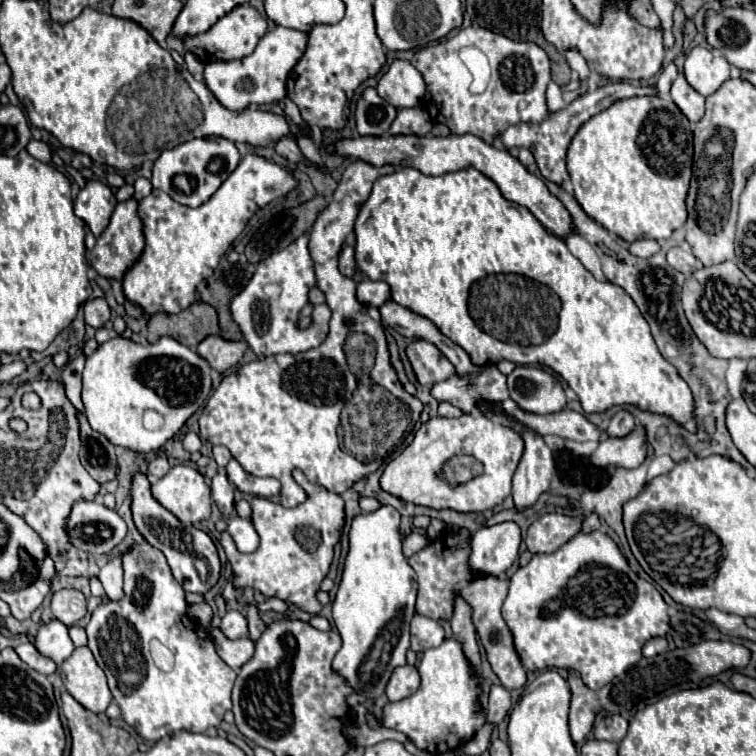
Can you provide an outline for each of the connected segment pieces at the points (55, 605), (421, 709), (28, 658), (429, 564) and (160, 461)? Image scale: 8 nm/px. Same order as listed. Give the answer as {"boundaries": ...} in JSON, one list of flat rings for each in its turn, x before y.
{"boundaries":[[[77,589,55,591,53,593,53,599,51,599,51,611,67,627,77,625,79,619,87,613,85,595,81,591,77,591]],[[445,639,439,647,427,649,419,661,421,685,409,697,397,703,387,703,383,707,383,719,377,721,375,715,367,715,367,725,371,729,389,727,403,731,419,749,425,749,433,755,455,749,461,741,469,741,475,731,485,723,485,713,481,707,475,707,475,701,481,693,481,679,471,677,469,661,463,655,461,643,457,639]],[[33,643,19,645,19,647,15,647,15,651,17,651,17,655,19,655,31,669,35,669,35,671,39,671,39,673,43,673,43,675,51,675,51,673,57,671,57,665,55,665,51,659,43,657,43,655,35,649]],[[459,529,457,533,443,531,435,541,431,541,425,549,409,557,409,565,417,573,419,595,417,595,417,613,429,619,445,619,451,621,453,617,453,603,455,597,463,597,471,607,471,619,477,629,477,635,487,651,487,661,491,663,493,673,499,677,501,685,507,689,521,689,527,681,525,669,513,645,513,635,501,615,501,605,507,597,507,579,499,579,493,575,479,575,469,569,469,539,471,533,467,529]],[[155,457,151,463,149,463,149,473,155,475,155,477,163,477,167,471,169,471,169,463,165,457]]]}

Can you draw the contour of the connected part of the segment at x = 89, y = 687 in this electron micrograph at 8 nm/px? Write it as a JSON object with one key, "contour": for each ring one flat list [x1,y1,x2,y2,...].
{"contour":[[77,647,69,659,65,659,65,663,61,663,59,667,63,683,67,687,67,691,89,711,93,713,103,713,109,703,111,703,111,691,107,687,107,679,103,669,97,665,97,661,93,659,93,653,89,651,89,647]]}

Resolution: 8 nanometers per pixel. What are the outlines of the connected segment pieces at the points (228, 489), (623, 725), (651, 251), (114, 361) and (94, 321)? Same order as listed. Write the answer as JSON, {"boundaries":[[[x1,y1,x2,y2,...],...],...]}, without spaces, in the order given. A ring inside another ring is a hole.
{"boundaries":[[[217,473,211,479,211,497,215,501,215,505,219,507,219,511,223,513,223,517,233,515,235,507,233,507,233,485,227,481,225,473]],[[603,715,595,721,593,735,595,739,619,743,627,733,627,721,621,715]],[[639,239,629,245,629,251,637,257,651,257,659,251,659,243,655,239]],[[115,337,97,347,93,355,87,357,83,369,83,405,85,415,95,431,105,435,113,445,121,445,133,449,137,453,157,451,167,439,171,439,185,421,199,409,199,405,207,399,211,391,211,367,209,363,189,347,181,345,173,337,161,337,153,345,137,345,131,339],[147,411,155,411,161,415,161,421,155,429,147,429,145,415]],[[103,297,99,299,89,299,83,305,83,313,85,313,85,323,99,329,109,321,109,305]]]}

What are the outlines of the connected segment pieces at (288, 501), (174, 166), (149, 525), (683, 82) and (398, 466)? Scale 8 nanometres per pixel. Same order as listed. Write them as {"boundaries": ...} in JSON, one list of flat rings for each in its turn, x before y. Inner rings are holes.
{"boundaries":[[[353,161,335,193,333,193,333,199,331,203,319,213,313,229,311,229,311,239,309,239,309,251,311,251,311,257,315,261,315,273,317,273,317,285,319,289,325,293,327,297,327,305,331,307,331,321,329,321,329,335,327,339,315,347,315,349,309,349,305,353,297,353,297,355,289,355,289,353,281,353,281,355,271,355,271,357,263,357,263,359,255,359,243,367,239,367,237,371,229,373,223,377,221,385,215,389,215,393,209,397,201,417,199,417,199,437,209,441,211,445,223,445,231,451,233,459,239,461,239,465,249,471,251,475,257,475,257,477,275,477,281,481,281,505,283,507,295,507,299,503,305,501,305,491,295,483,295,479,291,477,291,471,293,469,301,469,305,473,305,477,311,481,311,483,319,483,323,485,325,489,333,491,333,493,343,493,347,491,355,481,367,477,369,473,377,471,379,469,379,461,377,463,361,463,357,461,355,457,347,455,345,451,339,449,339,441,337,441,337,425,339,425,339,413,345,405,345,401,349,401,359,385,355,373,349,369,349,363,345,359,345,351,343,351,343,345,345,345,345,339,349,335,349,331,361,331,361,333,367,333,369,337,375,339,377,343,377,359,375,359,375,383,385,387,389,393,393,393,397,399,401,399,403,403,407,403,411,407,411,425,414,426,419,421,421,409,423,409,423,403,409,395,403,385,399,383,397,379,397,373,389,361,389,349,387,349,387,339,385,339,385,331,383,331,383,325,381,325,381,315,379,315,379,309,377,307,365,307,357,301,355,297,355,287,357,283,345,275,339,273,337,269,337,259,339,259,339,253,343,249,343,245,347,243,347,235,353,233,353,223,359,215,359,209,361,205,365,203,365,199,369,197,369,191,371,191,371,185,375,183,375,179,379,179,381,175,387,175,387,173,393,173,393,167,391,165,385,165,385,167,373,167,365,161]],[[221,137,191,139,187,143,177,145,175,149,163,151,157,157,152,169,151,184,165,191,171,199,175,199,181,205,199,207,221,187,221,183,235,171,237,165,239,165,239,151,233,141]],[[135,473,133,475,133,483,131,483,131,513,133,513,133,523,137,527,137,531,149,541,149,545,157,547,165,557,167,563,173,571,175,581,189,593,207,593,217,581,219,581,219,573,221,573,221,561,217,555,217,547,213,543,213,539,187,523,181,523,171,511,167,511,161,503,155,503,151,489,149,489,149,481,145,477,145,473],[199,563,205,563,205,573,199,571]],[[683,73,677,77,677,81,671,87,671,97,675,101,675,105,683,111,683,115,691,121,697,123,703,113,705,113,705,97,697,91,693,91,693,87,689,87,687,79,683,77]],[[475,411,463,413,459,419,431,417,427,423,419,427,411,445,407,445,405,451,385,467,381,487,387,493,415,505,425,505,433,509,455,509,465,513,487,511,503,503,505,497,511,495,511,477,517,469,521,455,523,455,523,439,501,419,485,417],[441,467,445,477,441,475]]]}

